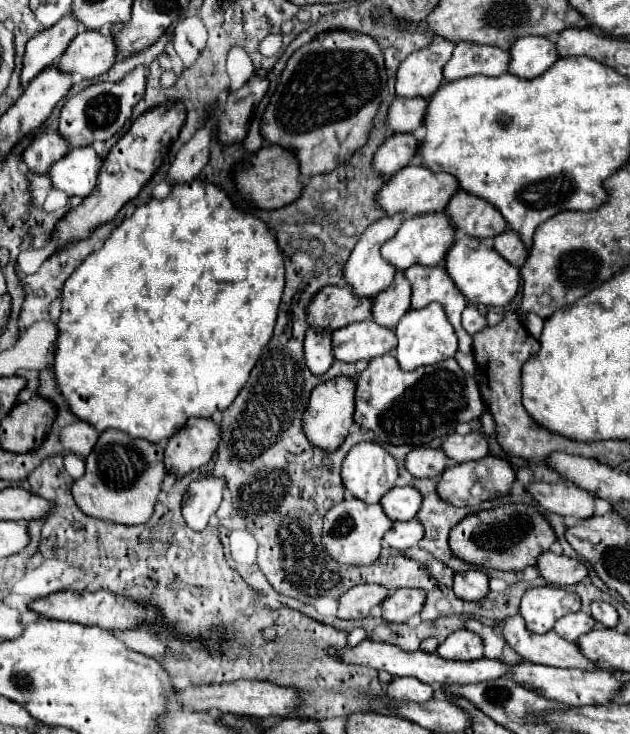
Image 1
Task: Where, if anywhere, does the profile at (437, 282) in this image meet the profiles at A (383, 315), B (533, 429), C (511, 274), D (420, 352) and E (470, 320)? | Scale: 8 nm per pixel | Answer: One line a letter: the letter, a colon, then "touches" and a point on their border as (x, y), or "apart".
A: touches (409, 288)
B: touches (472, 346)
C: touches (455, 283)
D: touches (446, 317)
E: touches (462, 323)

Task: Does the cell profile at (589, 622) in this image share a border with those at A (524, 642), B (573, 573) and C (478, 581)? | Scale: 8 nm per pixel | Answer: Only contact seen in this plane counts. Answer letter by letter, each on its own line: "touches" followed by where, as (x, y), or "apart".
A: touches (563, 637)
B: apart
C: apart

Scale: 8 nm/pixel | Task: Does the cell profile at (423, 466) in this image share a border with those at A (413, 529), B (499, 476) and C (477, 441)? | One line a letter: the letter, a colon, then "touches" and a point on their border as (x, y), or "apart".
A: apart
B: touches (444, 471)
C: touches (445, 453)

